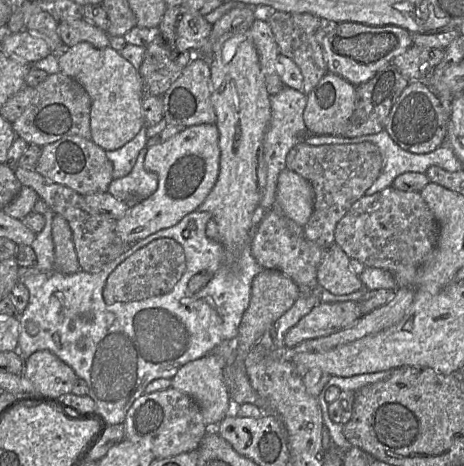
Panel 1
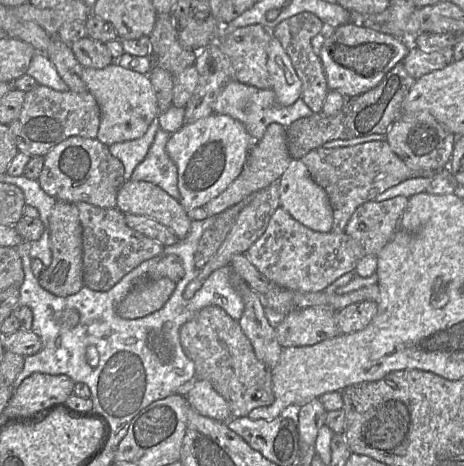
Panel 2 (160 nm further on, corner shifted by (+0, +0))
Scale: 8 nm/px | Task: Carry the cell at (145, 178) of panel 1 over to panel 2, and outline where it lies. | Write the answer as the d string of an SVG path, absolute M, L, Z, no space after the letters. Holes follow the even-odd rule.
M158 129L146 157L134 169L130 180L152 182L179 201L177 168L166 152L170 136L171 133Z

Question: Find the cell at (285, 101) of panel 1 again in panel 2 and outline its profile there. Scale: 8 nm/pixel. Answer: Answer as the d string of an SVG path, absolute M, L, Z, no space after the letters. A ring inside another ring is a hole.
M235 79L229 81L220 91L213 103L213 112L231 116L244 124L254 143L262 139L270 124L279 123L287 129L294 121L311 116L314 113L302 97L298 98L290 106L281 106L277 102L275 92L271 88L259 89L240 83Z

